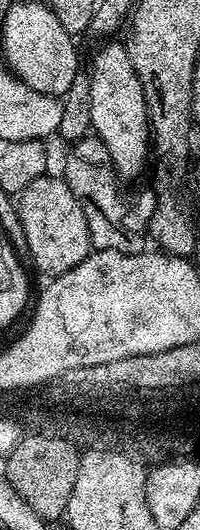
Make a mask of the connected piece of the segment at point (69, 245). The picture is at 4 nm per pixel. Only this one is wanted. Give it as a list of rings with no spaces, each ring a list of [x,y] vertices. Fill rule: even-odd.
[[[44,175],[33,179],[17,197],[18,228],[23,229],[27,240],[27,249],[31,252],[31,261],[43,273],[51,273],[52,278],[59,277],[71,268],[77,267],[93,252],[89,223],[85,223],[85,211],[77,203],[77,195],[69,191],[62,176]]]

